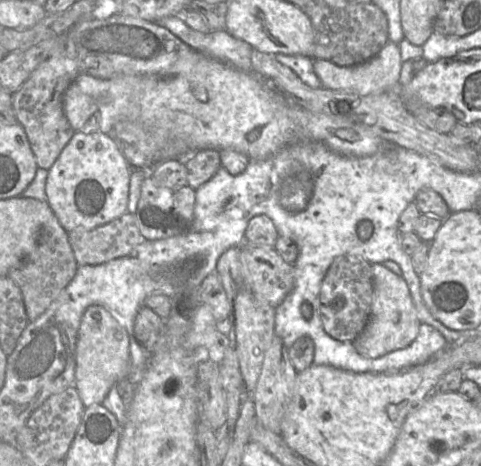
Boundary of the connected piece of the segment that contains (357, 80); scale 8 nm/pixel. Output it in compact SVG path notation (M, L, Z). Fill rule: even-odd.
M389 41L374 57L359 65L338 66L323 59L313 60L314 72L319 78L323 88L335 91L352 92L361 96L397 88L401 66L402 61L398 44Z

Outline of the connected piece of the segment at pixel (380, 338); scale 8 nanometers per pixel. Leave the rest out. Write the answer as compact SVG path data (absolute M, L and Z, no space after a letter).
M382 263L372 264L372 271L374 293L370 318L353 345L359 354L377 358L410 345L418 335L421 321L403 275L395 274Z

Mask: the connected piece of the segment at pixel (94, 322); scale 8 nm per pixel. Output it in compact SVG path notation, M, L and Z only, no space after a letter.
M89 306L83 313L78 329L74 383L84 407L102 404L110 389L129 374L128 333L104 307Z

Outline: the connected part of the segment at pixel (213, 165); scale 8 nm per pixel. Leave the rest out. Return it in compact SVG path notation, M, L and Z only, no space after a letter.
M218 149L196 151L183 161L187 171L187 185L195 190L210 180L221 167Z

